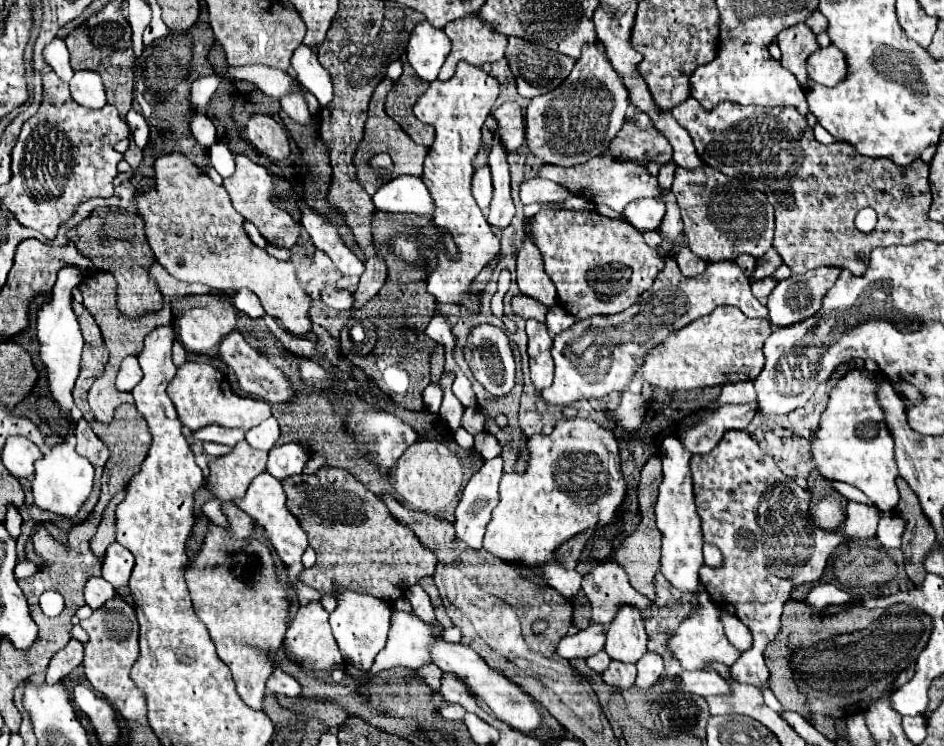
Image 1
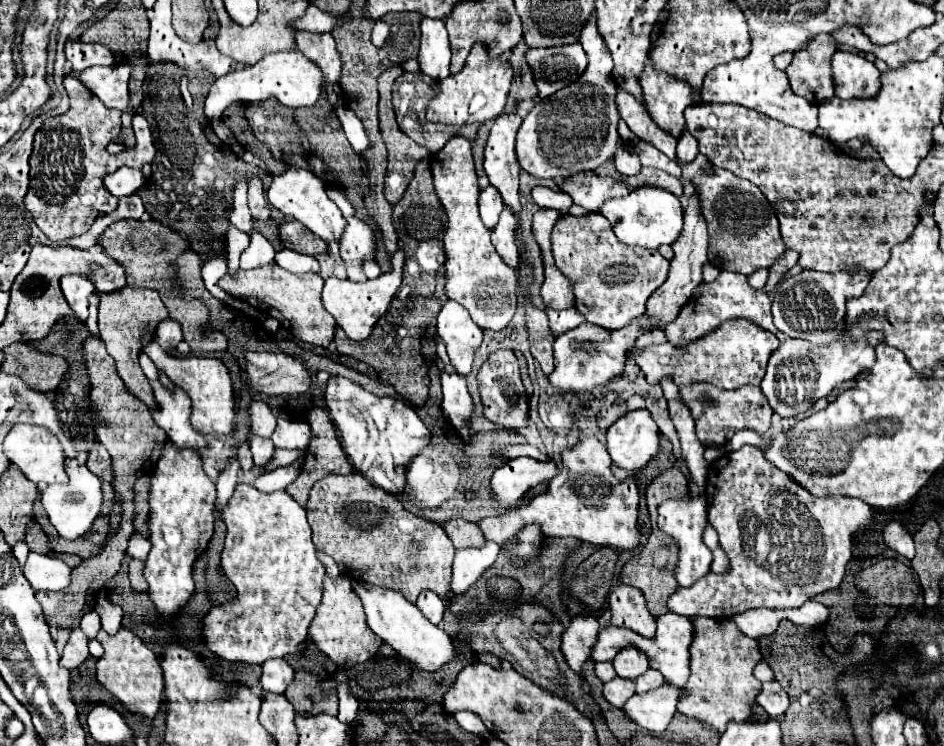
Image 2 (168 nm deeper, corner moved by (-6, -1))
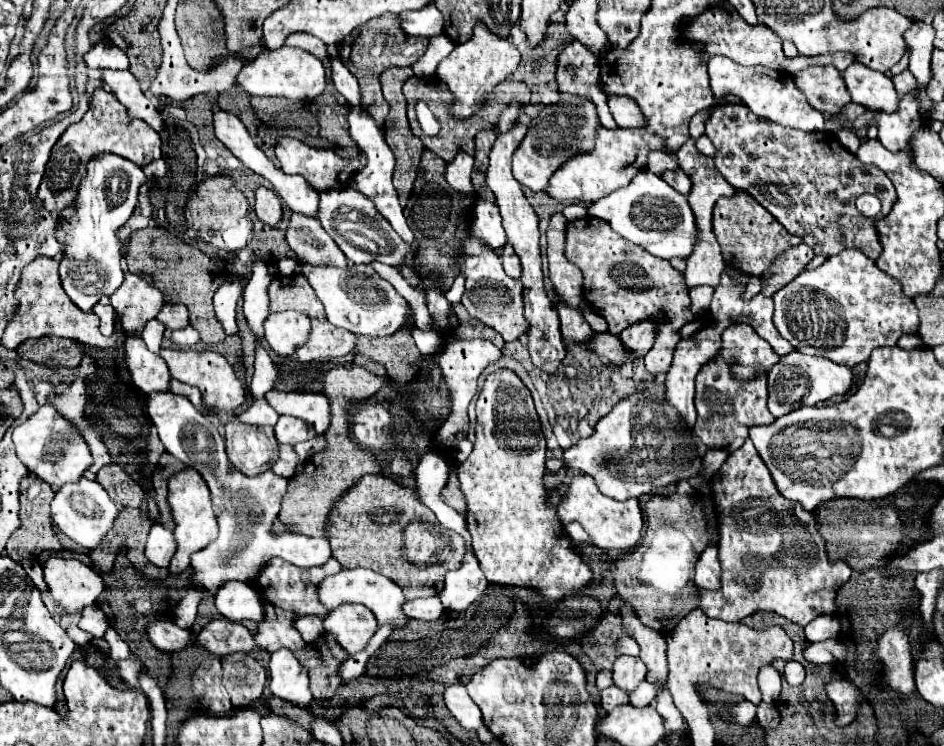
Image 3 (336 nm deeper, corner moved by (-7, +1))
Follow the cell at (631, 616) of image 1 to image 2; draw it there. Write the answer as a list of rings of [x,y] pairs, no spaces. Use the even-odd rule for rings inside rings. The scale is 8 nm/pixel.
[[[625,648],[615,656],[613,668],[615,668],[617,676],[621,676],[625,680],[637,680],[637,676],[641,676],[649,668],[649,662],[647,662],[645,654],[639,652],[637,648]]]

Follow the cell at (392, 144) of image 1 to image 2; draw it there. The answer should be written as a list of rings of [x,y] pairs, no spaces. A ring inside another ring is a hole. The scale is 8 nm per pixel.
[[[391,66],[387,68],[379,78],[377,78],[377,84],[379,84],[379,128],[381,128],[381,136],[387,144],[387,150],[389,150],[389,166],[387,166],[387,178],[385,178],[385,198],[389,204],[397,204],[403,196],[403,192],[407,190],[411,178],[413,178],[413,170],[417,166],[417,162],[421,162],[425,156],[429,156],[429,152],[419,146],[417,142],[413,142],[405,132],[401,132],[401,128],[397,126],[397,120],[395,120],[395,112],[393,112],[393,104],[391,104],[391,88],[393,88],[393,82],[403,74],[403,68],[401,66]]]

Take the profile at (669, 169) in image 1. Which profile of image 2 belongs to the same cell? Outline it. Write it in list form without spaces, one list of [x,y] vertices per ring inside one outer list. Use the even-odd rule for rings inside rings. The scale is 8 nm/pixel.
[[[683,132],[683,136],[681,136],[679,142],[677,142],[677,162],[679,162],[679,164],[687,164],[687,162],[691,162],[697,154],[699,154],[697,140],[695,140],[689,132]]]

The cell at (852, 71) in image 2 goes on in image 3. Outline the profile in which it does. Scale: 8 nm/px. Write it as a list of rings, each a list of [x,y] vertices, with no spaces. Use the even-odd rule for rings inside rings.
[[[852,62],[842,76],[852,102],[874,112],[894,112],[898,108],[898,94],[886,74],[878,74],[860,62]]]

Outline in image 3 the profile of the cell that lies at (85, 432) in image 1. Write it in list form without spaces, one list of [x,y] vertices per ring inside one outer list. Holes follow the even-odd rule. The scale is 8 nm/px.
[[[118,464],[100,468],[100,472],[96,474],[96,480],[106,488],[106,492],[116,504],[130,506],[130,508],[140,506],[142,496],[144,496],[142,488]]]

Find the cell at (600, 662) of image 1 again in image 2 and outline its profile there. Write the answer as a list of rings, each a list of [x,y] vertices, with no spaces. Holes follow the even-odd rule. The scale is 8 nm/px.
[[[597,662],[595,664],[595,674],[601,682],[609,682],[611,678],[615,678],[615,672],[613,672],[613,666],[611,662]]]

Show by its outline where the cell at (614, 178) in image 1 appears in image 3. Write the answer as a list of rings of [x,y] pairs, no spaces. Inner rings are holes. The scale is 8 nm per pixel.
[[[666,170],[664,174],[662,174],[662,178],[674,188],[674,190],[678,190],[680,194],[688,194],[690,192],[690,186],[692,186],[692,182],[690,182],[690,178],[682,172],[682,170],[676,170],[676,172],[670,172],[670,170]]]

